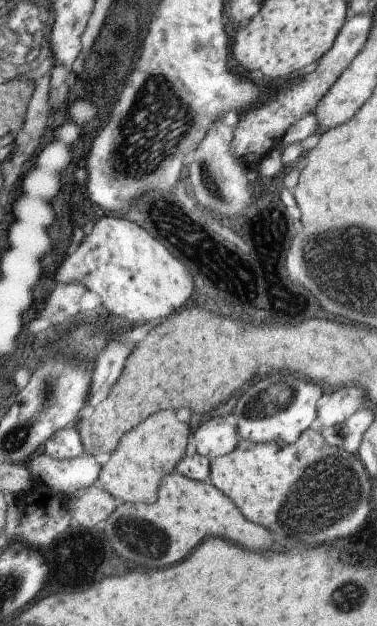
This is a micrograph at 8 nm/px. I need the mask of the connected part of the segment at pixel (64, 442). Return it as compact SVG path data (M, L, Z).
M73 425L57 430L44 443L40 452L54 460L68 460L84 454L80 435Z

